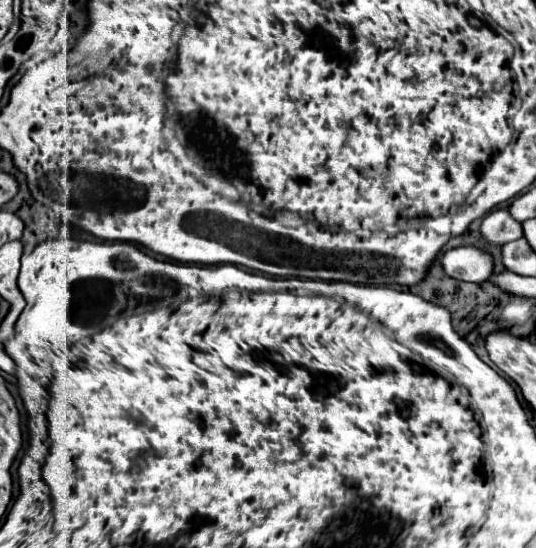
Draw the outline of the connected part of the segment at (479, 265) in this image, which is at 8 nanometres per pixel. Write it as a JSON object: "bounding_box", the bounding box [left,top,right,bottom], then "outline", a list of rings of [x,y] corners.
{"bounding_box":[441,245,495,283],"outline":[[[473,245],[447,251],[441,263],[449,277],[459,281],[471,281],[471,283],[487,281],[495,269],[495,261],[491,253]]]}

